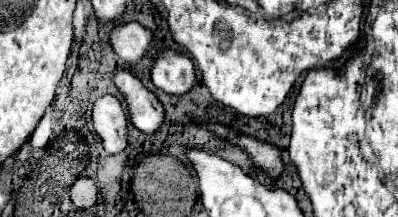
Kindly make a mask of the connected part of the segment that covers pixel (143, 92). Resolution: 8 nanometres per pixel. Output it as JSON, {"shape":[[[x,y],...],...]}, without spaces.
{"shape":[[[127,69],[117,71],[113,77],[113,83],[119,87],[119,91],[127,97],[129,105],[129,121],[143,133],[155,135],[161,125],[165,123],[165,109],[161,101],[147,91],[137,77],[133,77]]]}

